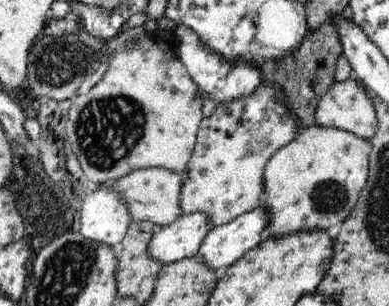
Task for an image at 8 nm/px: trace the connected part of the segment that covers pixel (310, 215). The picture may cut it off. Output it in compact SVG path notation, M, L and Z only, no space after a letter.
M314 125L301 132L288 145L279 149L269 159L265 170L265 193L262 197L267 208L269 225L266 227L266 236L280 236L311 227L327 229L331 225L342 223L354 205L359 200L361 191L368 181L368 169L373 149L372 140L361 138L360 135L349 133L347 130L336 129L330 126L325 128Z

